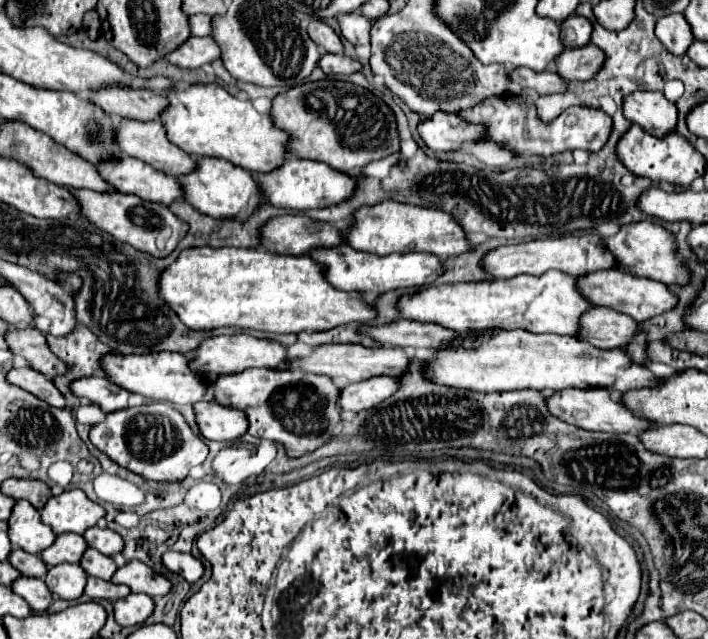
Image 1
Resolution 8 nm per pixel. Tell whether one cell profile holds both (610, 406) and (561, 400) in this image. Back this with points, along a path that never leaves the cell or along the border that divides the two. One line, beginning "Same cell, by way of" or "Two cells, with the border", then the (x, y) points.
Same cell, by way of (586, 407)

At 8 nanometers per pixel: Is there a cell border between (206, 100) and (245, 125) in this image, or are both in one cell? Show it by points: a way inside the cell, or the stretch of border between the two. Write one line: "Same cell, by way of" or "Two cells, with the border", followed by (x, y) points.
Same cell, by way of (226, 120)

